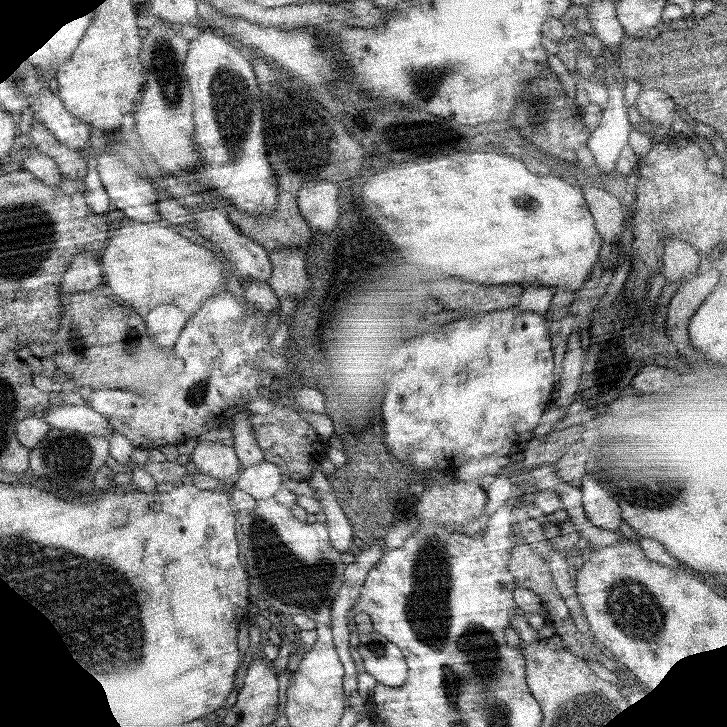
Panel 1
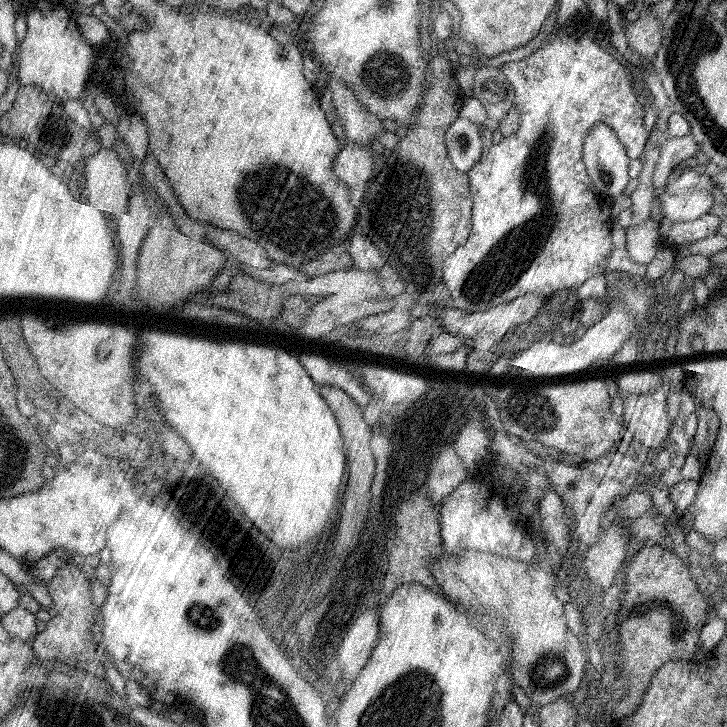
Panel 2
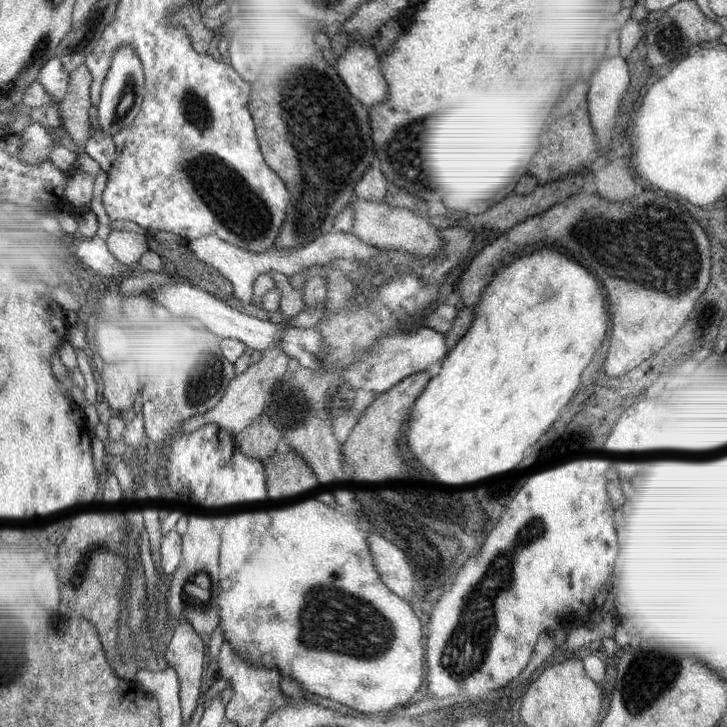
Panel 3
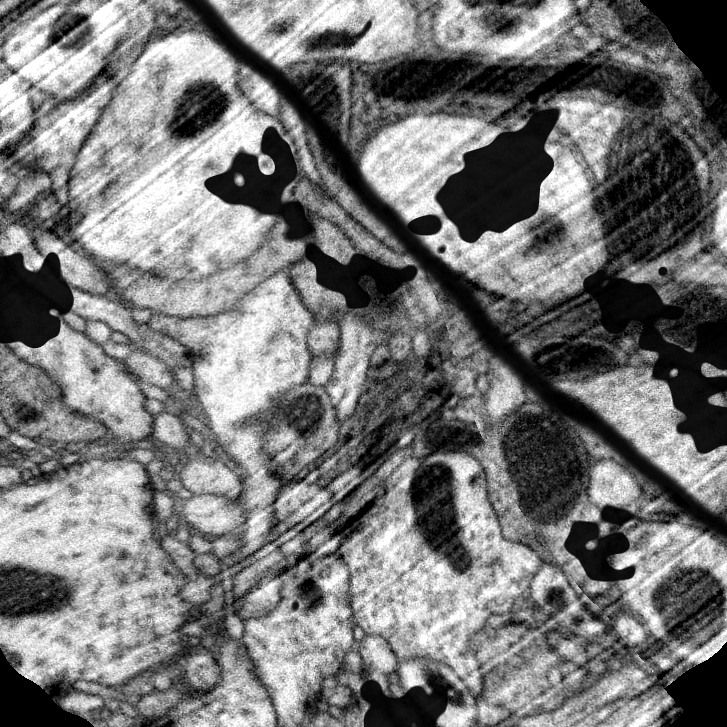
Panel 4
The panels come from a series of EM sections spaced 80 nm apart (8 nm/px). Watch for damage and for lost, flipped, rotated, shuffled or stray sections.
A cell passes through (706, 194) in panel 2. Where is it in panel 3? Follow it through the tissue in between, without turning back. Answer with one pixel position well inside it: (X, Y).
(38, 142)

